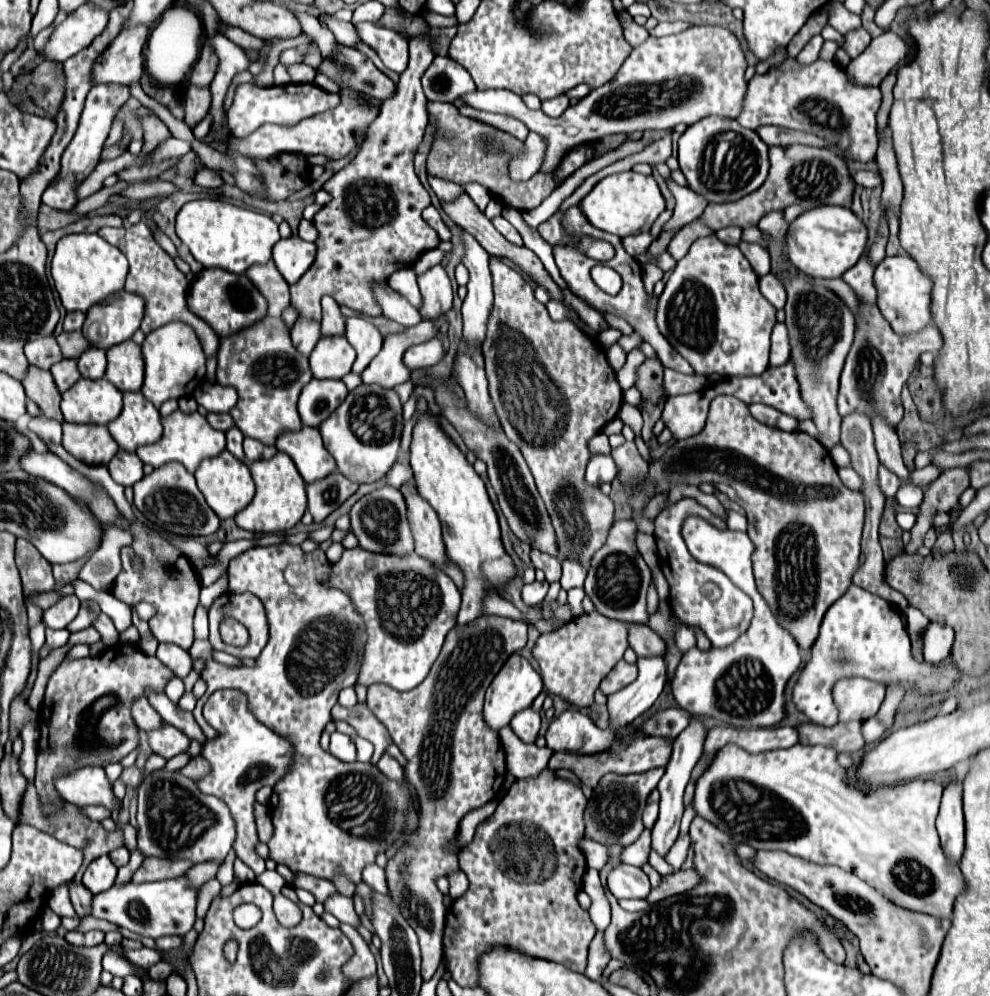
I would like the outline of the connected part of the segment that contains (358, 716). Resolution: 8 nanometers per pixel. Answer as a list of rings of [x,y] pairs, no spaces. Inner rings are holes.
[[[335,704],[333,710],[333,720],[351,720],[351,726],[355,728],[357,736],[369,740],[375,746],[375,754],[371,758],[371,764],[375,766],[379,758],[385,754],[387,744],[391,742],[387,728],[373,716],[373,712],[365,704],[357,704],[355,708],[343,708],[341,704]]]

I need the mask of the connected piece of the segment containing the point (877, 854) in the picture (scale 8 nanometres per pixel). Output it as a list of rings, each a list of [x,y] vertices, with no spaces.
[[[727,744],[697,780],[693,810],[697,816],[719,826],[735,842],[749,844],[755,850],[783,850],[815,864],[835,864],[865,880],[899,908],[935,918],[951,918],[953,902],[963,892],[963,876],[959,866],[949,864],[945,858],[935,830],[941,794],[941,784],[923,778],[863,792],[859,786],[847,784],[845,770],[837,762],[837,752],[827,746],[795,744],[787,750],[751,754],[737,744]]]

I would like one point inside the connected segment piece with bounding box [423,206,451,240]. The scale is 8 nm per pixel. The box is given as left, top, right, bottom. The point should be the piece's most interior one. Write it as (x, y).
(430, 215)

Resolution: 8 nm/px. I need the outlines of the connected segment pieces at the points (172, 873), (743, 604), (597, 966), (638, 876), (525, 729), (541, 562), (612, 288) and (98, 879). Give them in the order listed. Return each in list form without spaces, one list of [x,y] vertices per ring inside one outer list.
[[[145,858],[143,864],[133,874],[133,882],[155,882],[167,878],[179,878],[191,868],[187,860],[161,860],[161,858]]]
[[[683,498],[683,500],[675,502],[671,508],[663,510],[655,518],[655,540],[657,540],[659,564],[669,582],[669,588],[671,588],[669,604],[683,622],[699,626],[705,632],[705,636],[711,640],[713,648],[725,648],[725,646],[733,644],[733,640],[737,640],[737,636],[741,636],[741,632],[745,632],[745,628],[749,628],[749,620],[753,618],[753,600],[745,592],[741,592],[741,588],[737,588],[721,570],[717,570],[709,564],[701,564],[689,554],[689,550],[681,538],[681,524],[683,524],[685,516],[689,516],[689,514],[703,516],[717,528],[727,526],[725,518],[715,516],[703,504],[699,504],[695,498]]]
[[[597,932],[593,942],[591,942],[591,948],[589,948],[589,964],[587,964],[587,970],[585,970],[585,976],[591,978],[591,980],[599,980],[605,966],[609,964],[611,956],[605,948],[605,942],[603,942],[603,932]]]
[[[615,866],[607,876],[607,886],[615,898],[645,898],[651,890],[649,878],[637,866]]]
[[[531,706],[517,712],[517,716],[513,716],[513,720],[511,720],[513,732],[525,742],[535,742],[535,738],[539,734],[539,726],[541,726],[541,716]]]
[[[531,548],[531,562],[537,570],[542,570],[547,581],[559,581],[562,574],[562,562],[559,556],[549,556],[541,550]]]
[[[597,264],[593,270],[591,270],[591,278],[595,280],[595,284],[607,292],[607,294],[617,294],[619,288],[621,288],[621,278],[615,270],[611,270],[609,266],[605,264]]]
[[[103,854],[87,866],[87,870],[83,874],[83,884],[93,894],[99,894],[99,892],[105,892],[113,886],[115,876],[117,876],[117,866],[111,862],[111,858],[107,854]]]

